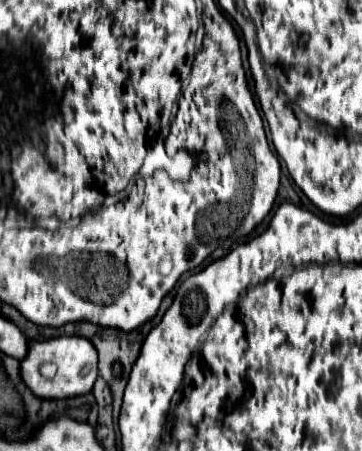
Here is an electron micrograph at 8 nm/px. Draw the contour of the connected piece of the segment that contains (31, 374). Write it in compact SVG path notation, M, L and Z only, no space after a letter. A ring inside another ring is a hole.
M56 337L46 341L30 341L28 355L22 361L20 377L26 387L40 399L68 399L86 395L98 377L96 349L84 337Z

